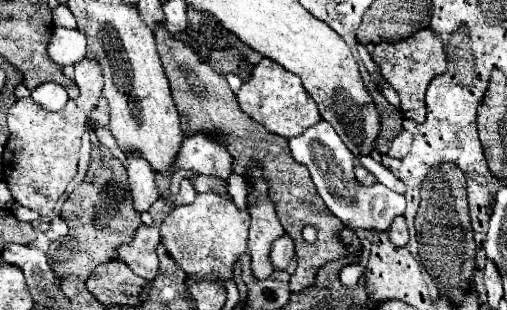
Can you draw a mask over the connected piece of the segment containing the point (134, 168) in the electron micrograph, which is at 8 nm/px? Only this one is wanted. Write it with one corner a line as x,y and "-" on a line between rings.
126,152
126,170
136,212
148,212
160,196
154,184
152,166
148,164
148,160
144,160
144,156
140,156
140,152

